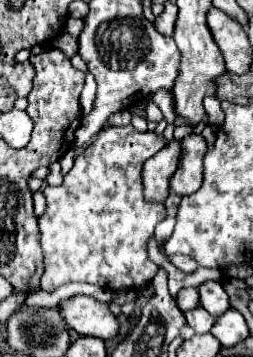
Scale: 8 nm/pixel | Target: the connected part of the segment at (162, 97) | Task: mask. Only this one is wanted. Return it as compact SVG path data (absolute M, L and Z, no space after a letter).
M161 90L152 95L152 101L160 108L164 120L174 124L177 115L174 110L174 98L171 91Z

